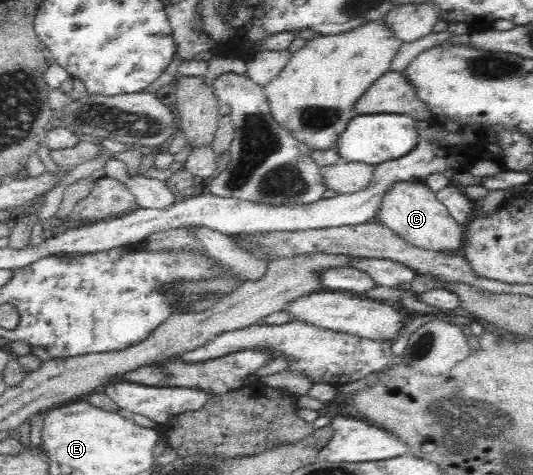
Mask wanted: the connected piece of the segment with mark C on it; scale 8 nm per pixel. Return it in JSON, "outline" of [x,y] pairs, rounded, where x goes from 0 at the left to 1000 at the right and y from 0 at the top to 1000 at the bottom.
{"outline":[[[745,379],[715,415],[707,448],[711,463],[756,505],[794,526],[863,533],[869,478],[842,453],[816,406],[794,383]]]}

